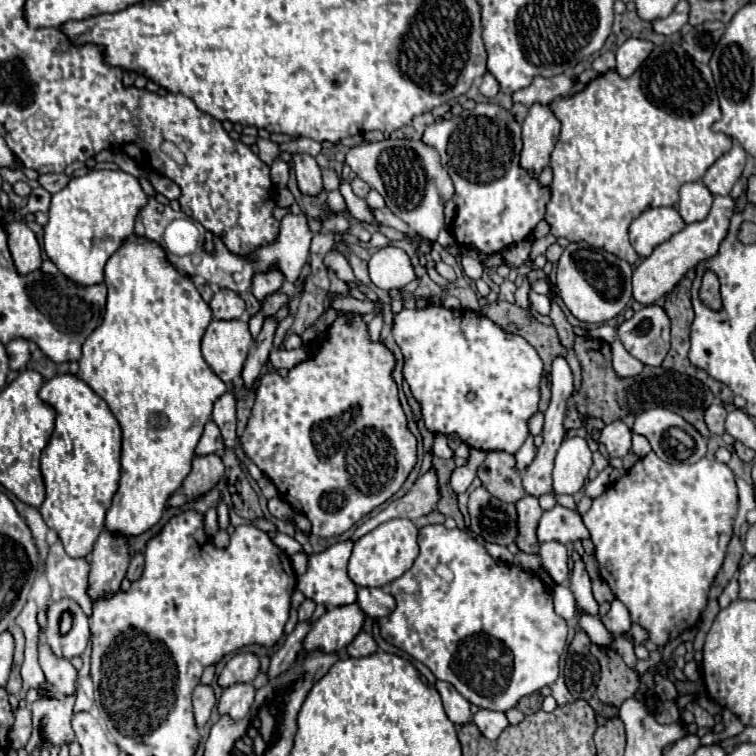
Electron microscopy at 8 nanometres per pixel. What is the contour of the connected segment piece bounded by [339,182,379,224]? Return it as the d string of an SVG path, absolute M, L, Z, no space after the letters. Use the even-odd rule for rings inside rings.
M343 182L339 190L341 190L341 194L343 194L345 202L347 202L349 212L351 212L355 218L359 218L359 220L365 222L365 224L379 224L379 222L375 220L375 216L373 216L373 208L371 208L363 198L357 198L357 196L353 194L349 182Z

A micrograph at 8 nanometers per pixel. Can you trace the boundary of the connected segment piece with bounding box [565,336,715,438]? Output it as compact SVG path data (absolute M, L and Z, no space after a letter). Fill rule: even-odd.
M577 336L575 338L575 354L581 362L583 368L583 384L579 388L579 392L575 396L569 398L567 404L567 418L565 418L565 430L571 428L581 428L583 422L589 416L597 416L601 418L605 424L613 422L613 420L621 420L627 414L641 414L649 408L669 408L671 412L681 414L689 424L693 424L705 438L709 438L709 430L703 422L703 412L705 408L709 408L713 404L713 394L711 390L687 376L687 374L679 374L679 372L671 372L665 370L663 366L655 368L655 366L645 366L641 376L629 378L629 380L621 380L615 376L613 368L611 368L611 352L609 346L601 340L593 340L593 338L583 338Z

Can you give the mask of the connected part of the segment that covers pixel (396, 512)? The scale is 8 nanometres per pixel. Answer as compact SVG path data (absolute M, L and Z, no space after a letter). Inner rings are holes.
M429 470L425 476L417 478L415 484L411 486L411 490L403 496L397 498L395 502L391 502L385 510L381 510L377 516L365 520L355 534L351 536L351 542L357 542L359 538L363 538L367 532L371 532L373 528L377 528L381 522L387 522L391 518L409 518L409 520L417 520L423 514L429 514L431 510L435 510L435 504L439 500L439 492L437 492L437 476L433 470Z

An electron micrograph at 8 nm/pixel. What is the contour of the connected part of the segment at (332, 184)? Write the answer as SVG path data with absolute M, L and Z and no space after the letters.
M323 168L323 186L325 186L325 190L327 192L329 190L337 190L339 184L341 184L341 180L339 180L337 172L331 170L331 168Z

